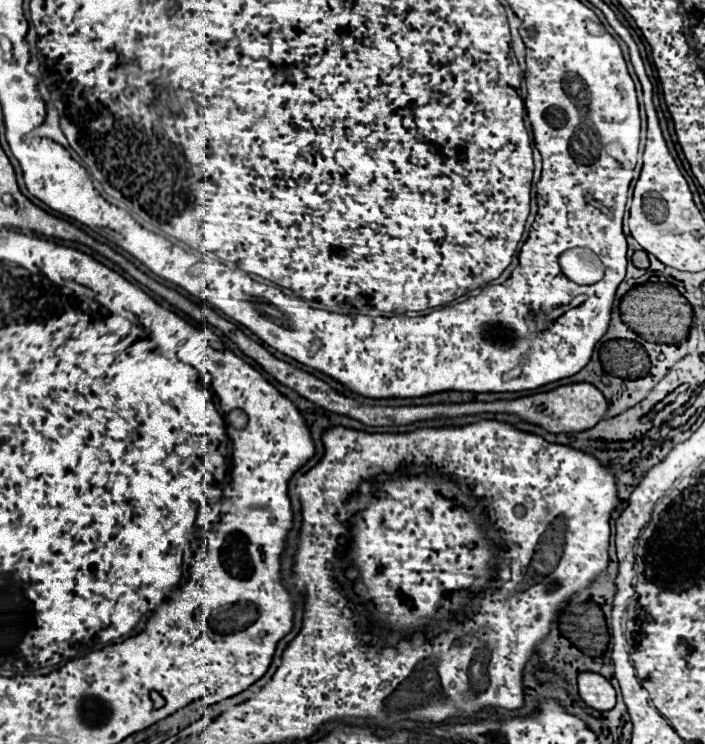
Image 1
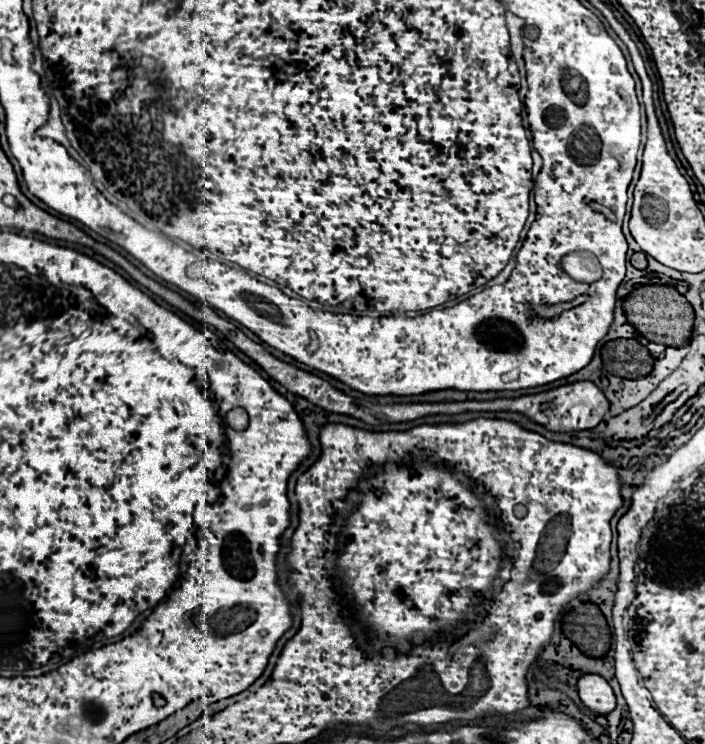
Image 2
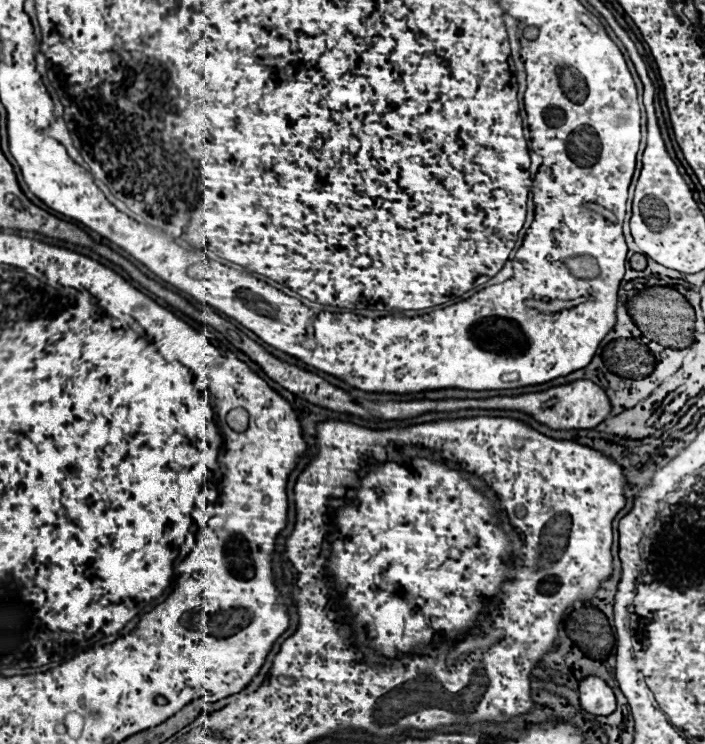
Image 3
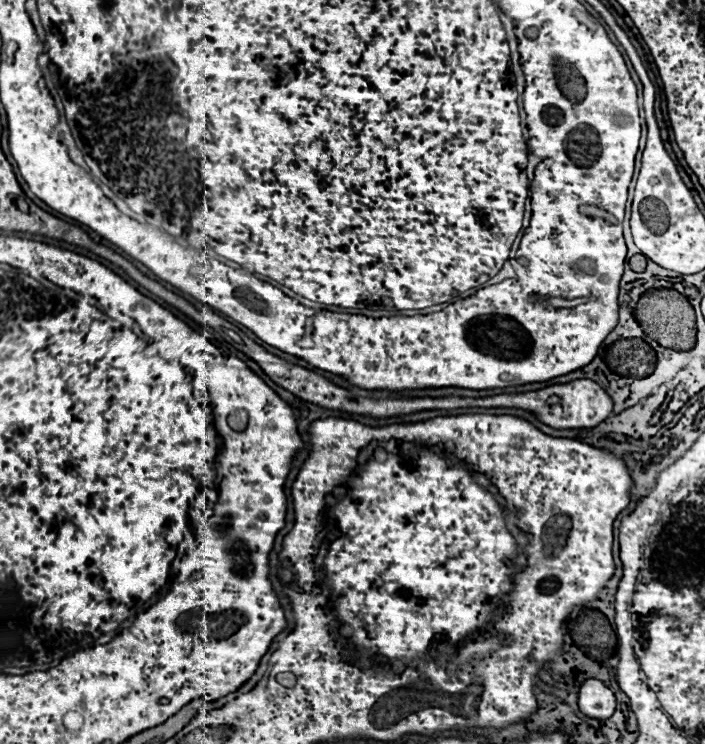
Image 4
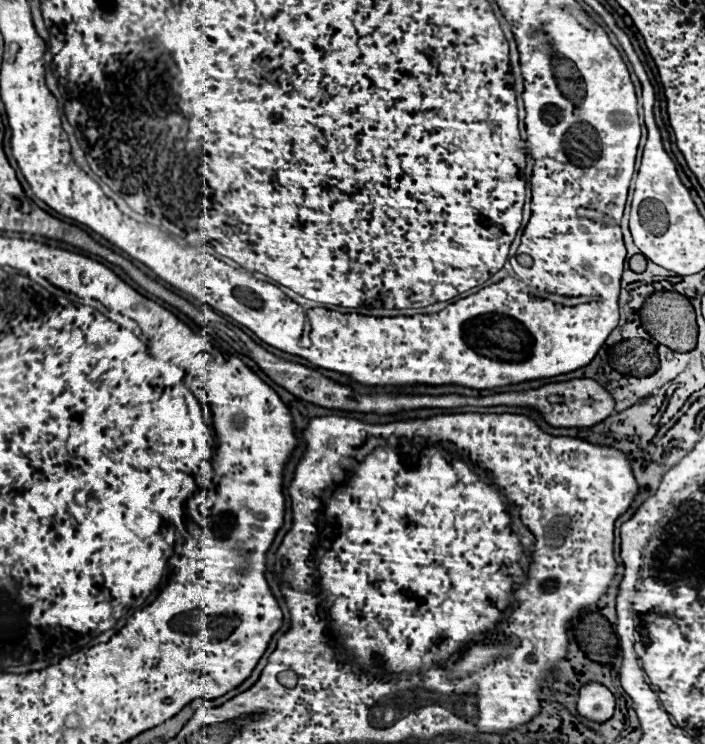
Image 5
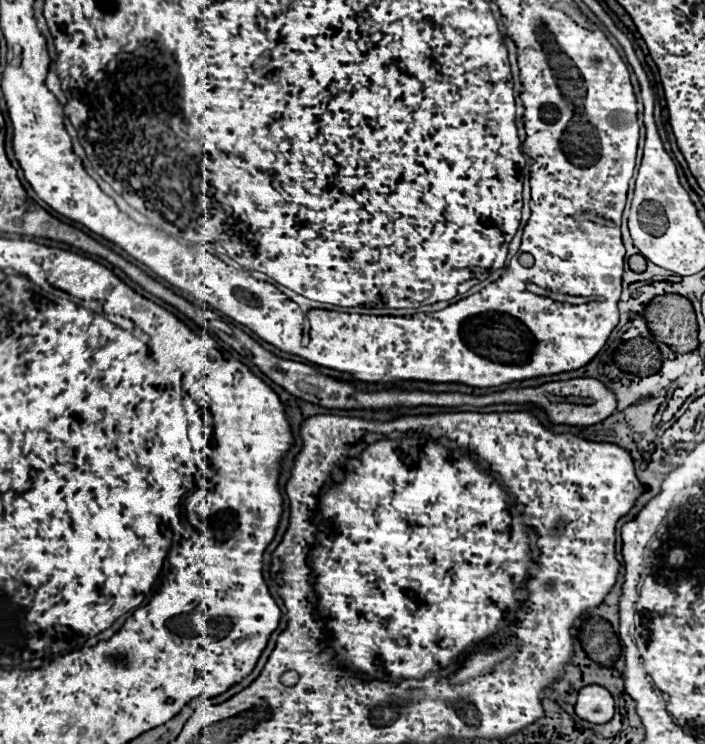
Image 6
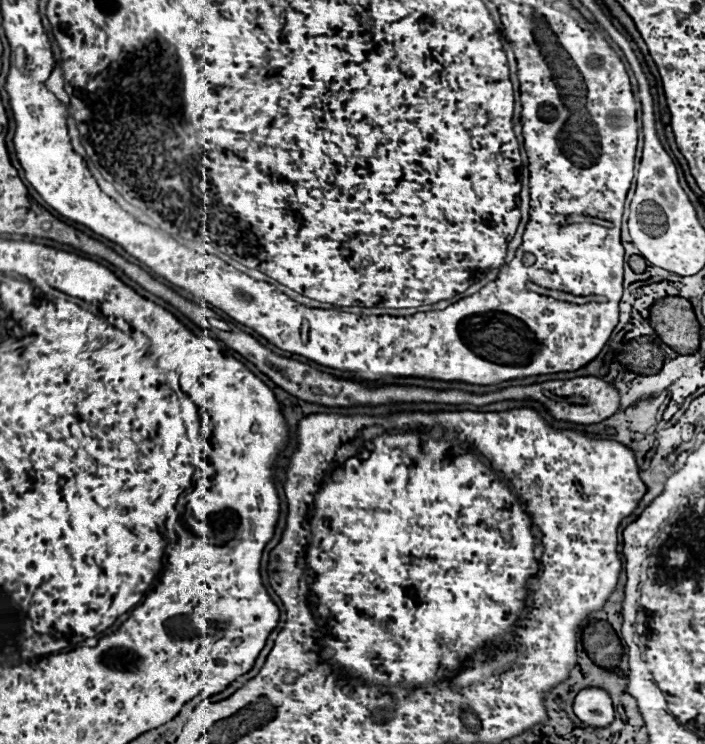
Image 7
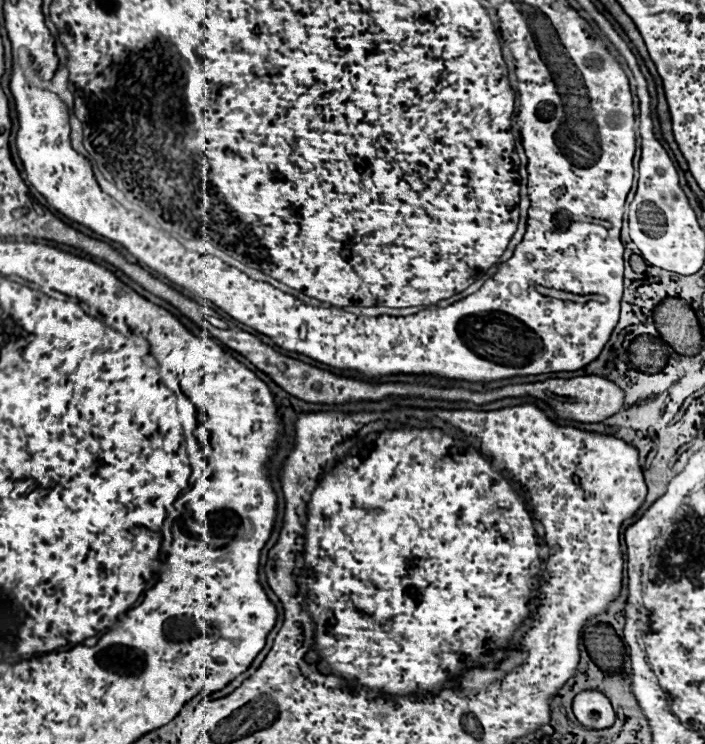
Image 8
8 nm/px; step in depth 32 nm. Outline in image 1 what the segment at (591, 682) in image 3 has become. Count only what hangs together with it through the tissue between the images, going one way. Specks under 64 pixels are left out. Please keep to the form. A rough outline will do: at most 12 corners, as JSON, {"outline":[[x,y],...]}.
{"outline":[[580,672],[582,700],[594,710],[612,710],[616,690],[598,672]]}

